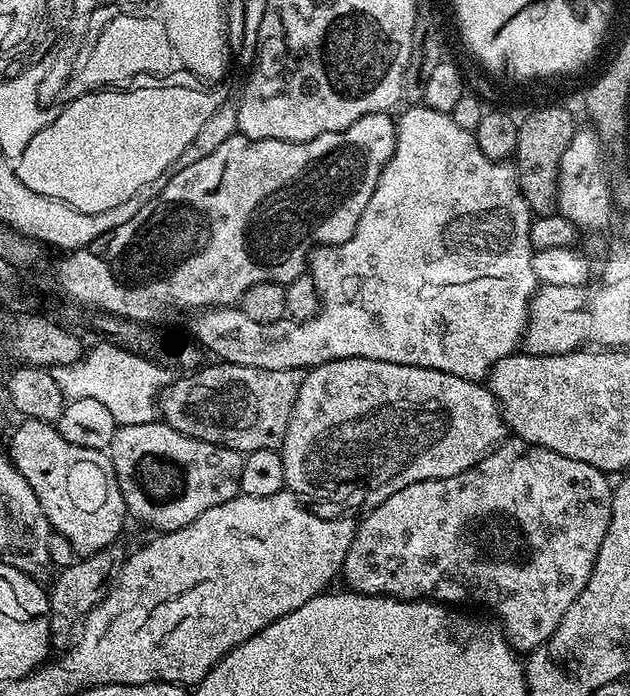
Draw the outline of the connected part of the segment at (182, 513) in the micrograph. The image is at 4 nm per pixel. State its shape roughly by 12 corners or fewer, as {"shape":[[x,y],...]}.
{"shape":[[163,422],[117,427],[112,462],[144,452],[188,470],[182,502],[156,508],[120,488],[160,534],[241,495],[244,456]]}

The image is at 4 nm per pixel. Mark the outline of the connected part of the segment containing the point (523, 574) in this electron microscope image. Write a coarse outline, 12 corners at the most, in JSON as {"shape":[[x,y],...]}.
{"shape":[[508,438],[357,523],[367,596],[485,604],[520,654],[590,582],[599,468]]}

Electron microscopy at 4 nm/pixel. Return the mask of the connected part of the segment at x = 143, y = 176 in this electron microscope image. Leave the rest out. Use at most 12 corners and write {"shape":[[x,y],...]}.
{"shape":[[200,88],[69,99],[14,167],[86,214],[175,165]]}

